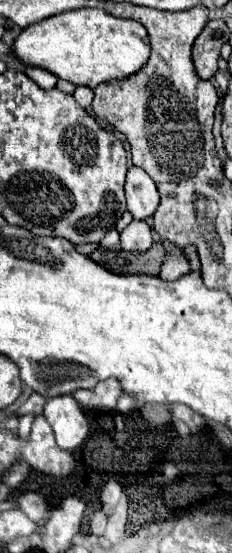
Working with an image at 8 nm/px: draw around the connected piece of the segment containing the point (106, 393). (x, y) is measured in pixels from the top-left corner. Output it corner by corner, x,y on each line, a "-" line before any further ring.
108,378
104,382
98,382
92,390
78,390
74,396
84,408
114,410
120,394
122,394
120,382
116,378

